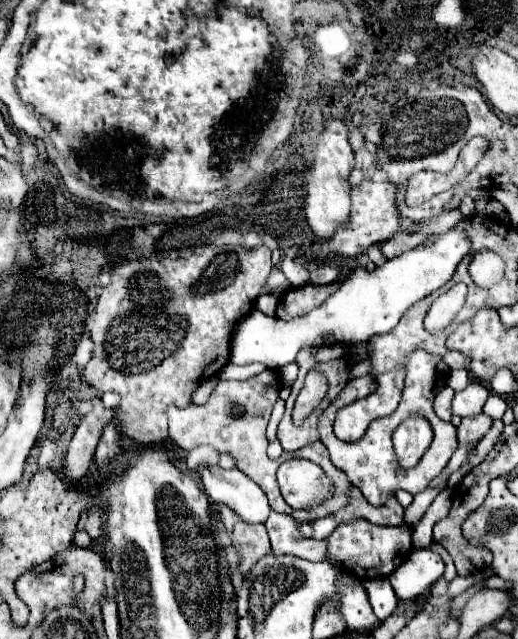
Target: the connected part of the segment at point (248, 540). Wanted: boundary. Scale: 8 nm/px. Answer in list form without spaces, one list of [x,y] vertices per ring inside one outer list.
[[[220,507],[220,519],[232,537],[240,557],[240,571],[248,573],[264,555],[270,553],[270,541],[264,525],[250,525],[242,521],[230,507]]]

